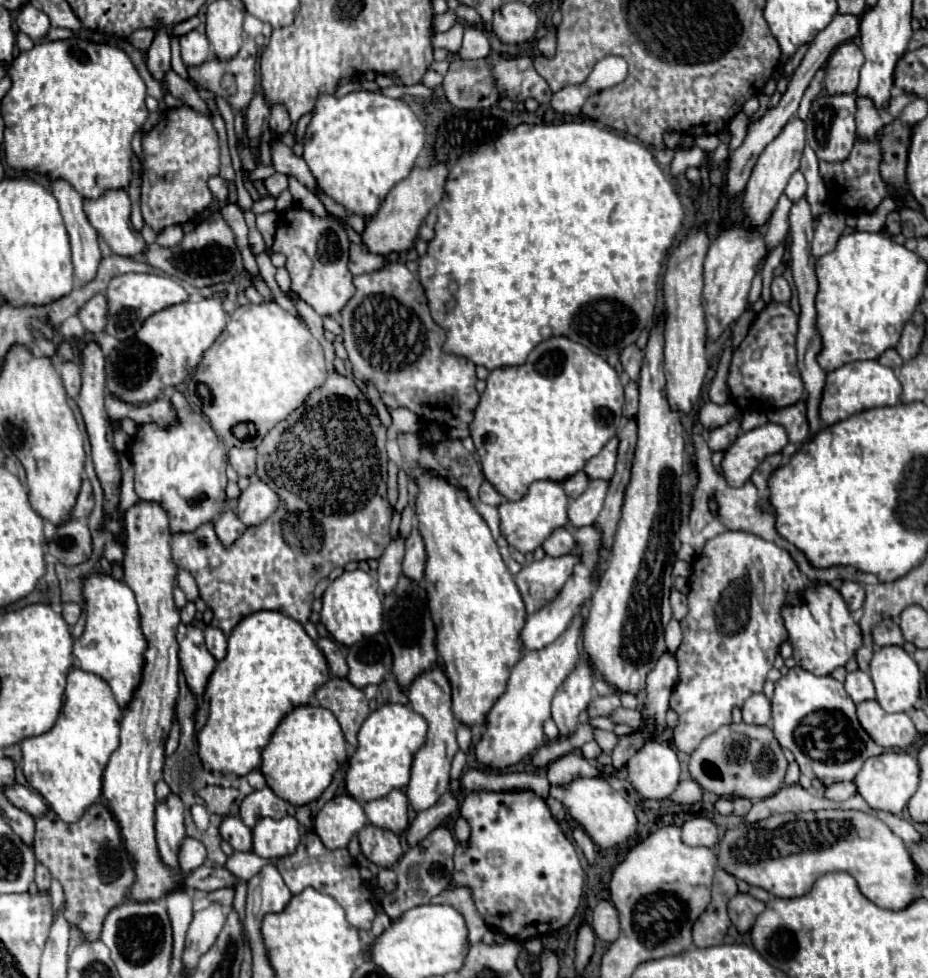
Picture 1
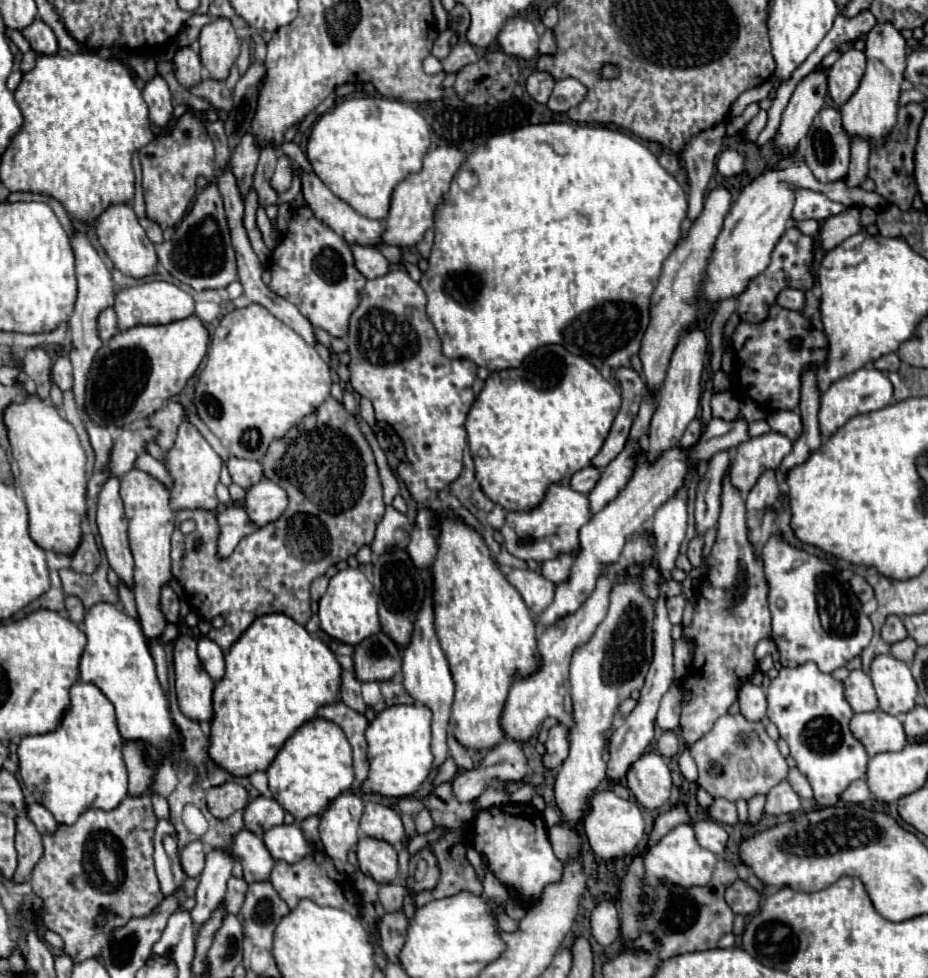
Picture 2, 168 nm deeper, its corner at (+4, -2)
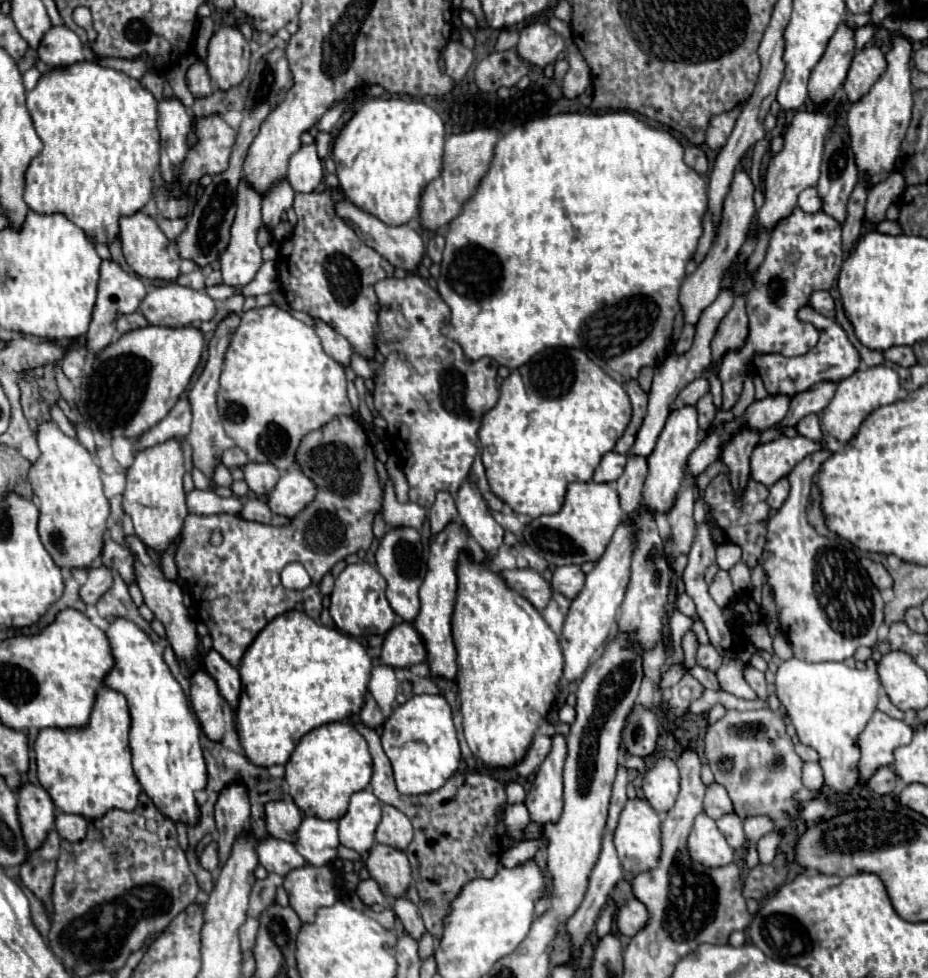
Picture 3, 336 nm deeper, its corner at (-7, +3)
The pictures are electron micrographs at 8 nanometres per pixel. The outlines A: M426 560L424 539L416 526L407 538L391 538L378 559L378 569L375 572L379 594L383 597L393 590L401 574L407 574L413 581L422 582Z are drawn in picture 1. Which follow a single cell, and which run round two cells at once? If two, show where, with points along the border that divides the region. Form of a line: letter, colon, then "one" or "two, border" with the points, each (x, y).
A: two, border (405, 538), (404, 554), (401, 563), (402, 573)

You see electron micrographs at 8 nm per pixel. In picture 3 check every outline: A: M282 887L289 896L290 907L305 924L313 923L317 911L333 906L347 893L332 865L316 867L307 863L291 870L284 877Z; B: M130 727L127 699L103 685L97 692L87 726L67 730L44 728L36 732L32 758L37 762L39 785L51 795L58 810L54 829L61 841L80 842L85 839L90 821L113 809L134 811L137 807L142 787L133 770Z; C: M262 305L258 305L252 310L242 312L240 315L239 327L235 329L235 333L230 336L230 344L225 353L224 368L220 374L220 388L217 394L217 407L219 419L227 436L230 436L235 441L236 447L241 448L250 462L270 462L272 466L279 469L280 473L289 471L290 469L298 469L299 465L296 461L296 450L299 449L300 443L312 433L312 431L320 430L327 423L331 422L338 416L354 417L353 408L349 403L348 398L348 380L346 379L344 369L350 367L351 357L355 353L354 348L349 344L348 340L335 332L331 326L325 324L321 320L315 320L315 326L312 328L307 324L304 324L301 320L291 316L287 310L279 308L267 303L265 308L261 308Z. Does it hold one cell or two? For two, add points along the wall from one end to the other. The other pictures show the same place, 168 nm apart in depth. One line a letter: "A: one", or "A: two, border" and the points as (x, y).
A: one
B: two, border (58, 812), (76, 813), (89, 821)
C: two, border (314, 327), (323, 349), (344, 368)

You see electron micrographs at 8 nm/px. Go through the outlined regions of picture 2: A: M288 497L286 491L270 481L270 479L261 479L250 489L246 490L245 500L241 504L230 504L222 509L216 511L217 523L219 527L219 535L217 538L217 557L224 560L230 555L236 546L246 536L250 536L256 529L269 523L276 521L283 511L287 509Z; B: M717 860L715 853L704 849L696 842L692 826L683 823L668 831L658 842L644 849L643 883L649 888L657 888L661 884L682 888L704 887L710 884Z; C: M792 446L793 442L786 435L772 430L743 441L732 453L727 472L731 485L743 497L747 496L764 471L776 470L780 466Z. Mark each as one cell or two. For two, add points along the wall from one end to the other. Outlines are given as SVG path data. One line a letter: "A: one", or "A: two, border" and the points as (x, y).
A: two, border (241, 504), (247, 516), (258, 528)
B: one
C: one

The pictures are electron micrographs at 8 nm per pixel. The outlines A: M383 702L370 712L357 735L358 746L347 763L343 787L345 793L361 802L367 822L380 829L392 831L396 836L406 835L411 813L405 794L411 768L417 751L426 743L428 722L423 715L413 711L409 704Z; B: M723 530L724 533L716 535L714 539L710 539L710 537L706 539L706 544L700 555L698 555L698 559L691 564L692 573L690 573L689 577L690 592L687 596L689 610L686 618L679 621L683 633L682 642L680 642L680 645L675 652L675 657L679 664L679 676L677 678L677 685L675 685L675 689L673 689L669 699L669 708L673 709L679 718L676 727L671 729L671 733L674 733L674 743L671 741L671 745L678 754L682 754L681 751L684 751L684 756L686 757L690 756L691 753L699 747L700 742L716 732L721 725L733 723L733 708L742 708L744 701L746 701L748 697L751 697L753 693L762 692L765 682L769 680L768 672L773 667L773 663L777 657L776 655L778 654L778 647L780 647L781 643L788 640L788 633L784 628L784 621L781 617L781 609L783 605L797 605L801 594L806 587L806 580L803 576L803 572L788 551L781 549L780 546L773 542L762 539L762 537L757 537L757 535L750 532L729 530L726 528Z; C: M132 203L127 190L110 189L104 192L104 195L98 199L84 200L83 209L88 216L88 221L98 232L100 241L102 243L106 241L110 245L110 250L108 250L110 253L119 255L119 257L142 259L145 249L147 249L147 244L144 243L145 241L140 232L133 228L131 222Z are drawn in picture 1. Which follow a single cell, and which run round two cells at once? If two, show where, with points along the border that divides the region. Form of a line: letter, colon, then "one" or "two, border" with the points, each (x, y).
A: two, border (404, 792), (393, 789), (384, 796), (361, 802)
B: one
C: one

